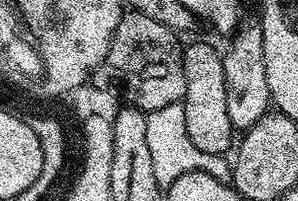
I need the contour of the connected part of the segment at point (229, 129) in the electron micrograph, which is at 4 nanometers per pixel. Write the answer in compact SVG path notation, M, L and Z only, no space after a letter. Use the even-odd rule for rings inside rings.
M193 43L190 47L188 44L182 50L181 56L183 57L185 80L187 81L183 100L185 116L187 117L187 137L191 137L195 149L203 149L203 153L225 155L228 152L228 147L234 146L235 129L231 125L230 115L227 114L227 85L223 77L223 54L220 50L216 51L209 43Z

